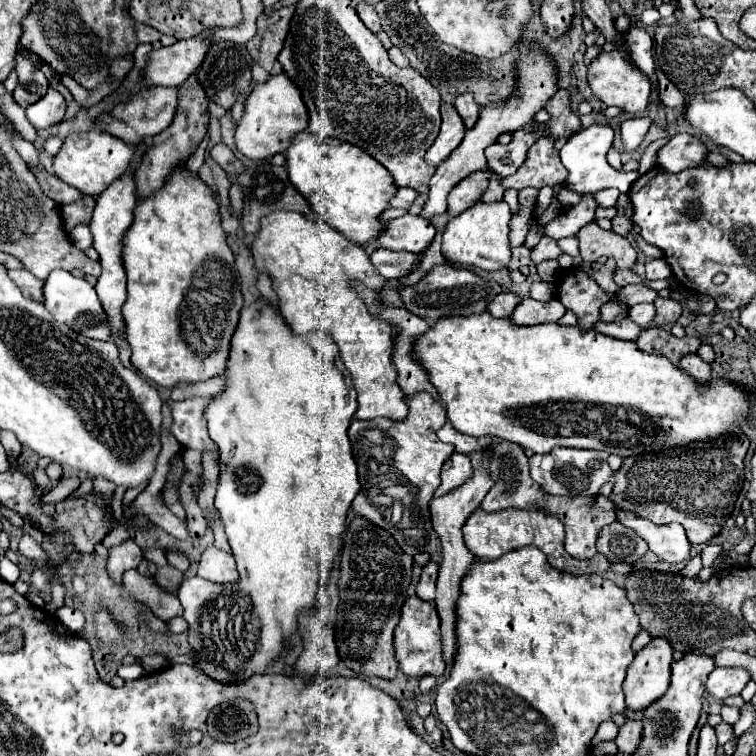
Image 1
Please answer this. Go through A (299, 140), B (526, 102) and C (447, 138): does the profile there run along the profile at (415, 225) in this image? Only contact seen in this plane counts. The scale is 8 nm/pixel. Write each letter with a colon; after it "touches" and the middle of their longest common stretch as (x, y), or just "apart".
A: touches (378, 234)
B: touches (423, 217)
C: apart

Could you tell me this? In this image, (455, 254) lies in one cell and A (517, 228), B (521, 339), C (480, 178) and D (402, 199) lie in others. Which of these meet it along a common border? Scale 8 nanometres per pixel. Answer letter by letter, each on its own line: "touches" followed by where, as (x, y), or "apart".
A: touches (509, 232)
B: apart
C: touches (465, 209)
D: apart

